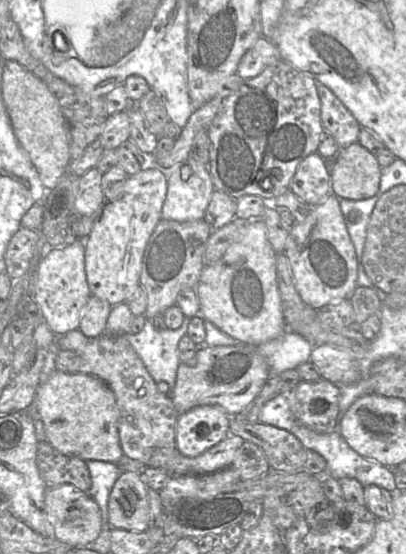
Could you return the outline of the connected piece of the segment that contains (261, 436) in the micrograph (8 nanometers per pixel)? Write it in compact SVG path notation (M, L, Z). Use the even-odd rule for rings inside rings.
M237 414L229 415L229 434L241 437L245 441L256 444L263 451L268 464L276 471L296 474L303 470L306 460L306 450L296 436L277 427L260 422L248 423L237 418Z

